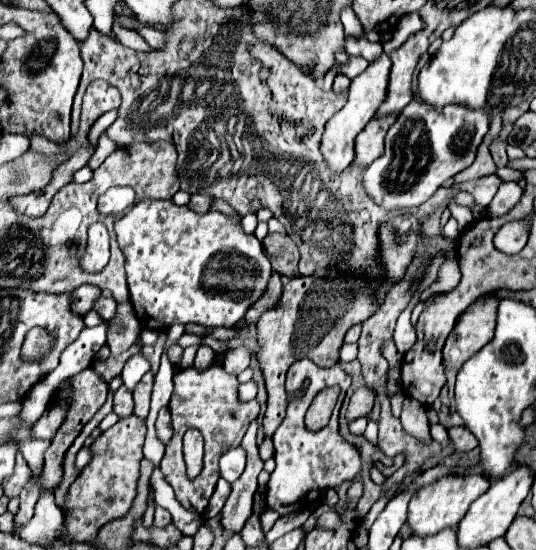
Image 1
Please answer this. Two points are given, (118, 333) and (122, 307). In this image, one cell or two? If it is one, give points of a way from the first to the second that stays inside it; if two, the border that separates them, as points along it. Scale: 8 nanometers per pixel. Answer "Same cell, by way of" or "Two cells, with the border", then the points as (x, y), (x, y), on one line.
Same cell, by way of (119, 320)

